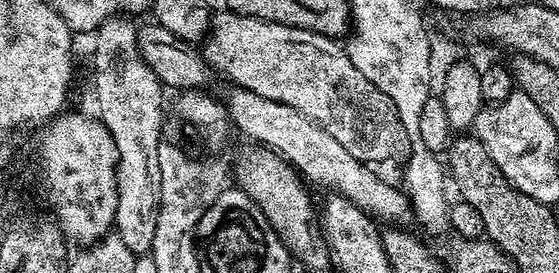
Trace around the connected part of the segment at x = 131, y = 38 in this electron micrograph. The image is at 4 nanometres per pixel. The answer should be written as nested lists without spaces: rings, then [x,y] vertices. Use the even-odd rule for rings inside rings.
[[[112,16],[105,20],[94,33],[94,89],[96,91],[97,118],[111,135],[115,145],[115,188],[118,203],[115,207],[115,232],[126,247],[138,257],[147,254],[153,245],[157,229],[158,205],[161,204],[162,173],[159,172],[158,145],[162,142],[164,123],[165,88],[140,53],[139,32],[125,16]]]

